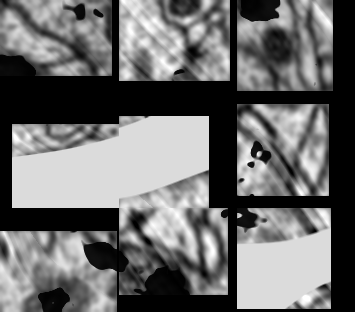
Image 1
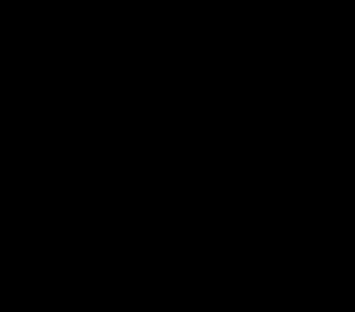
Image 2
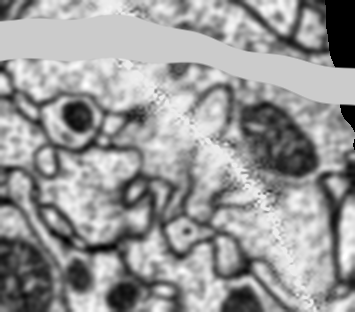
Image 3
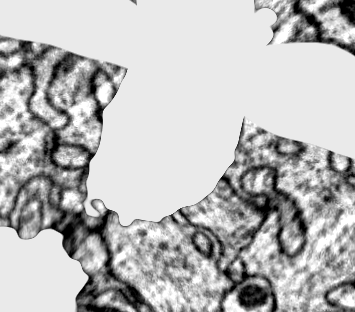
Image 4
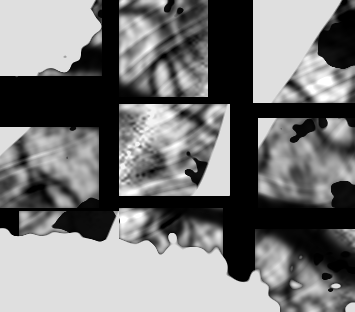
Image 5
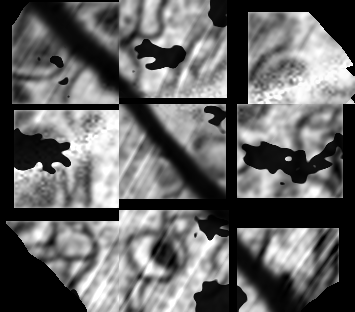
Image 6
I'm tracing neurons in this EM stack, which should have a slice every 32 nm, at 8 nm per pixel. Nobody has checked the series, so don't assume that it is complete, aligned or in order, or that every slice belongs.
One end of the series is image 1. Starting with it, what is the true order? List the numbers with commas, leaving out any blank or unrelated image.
1, 3, 5, 6, 4

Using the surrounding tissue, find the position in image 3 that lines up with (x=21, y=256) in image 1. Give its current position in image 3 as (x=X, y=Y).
(x=85, y=178)

